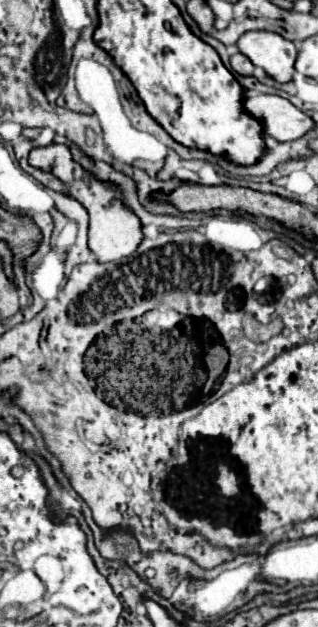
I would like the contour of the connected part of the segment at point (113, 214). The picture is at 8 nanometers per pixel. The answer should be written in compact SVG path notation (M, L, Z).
M46 145L46 147L34 147L30 151L28 157L32 167L44 169L54 173L58 179L62 179L70 189L72 189L72 197L78 199L88 215L90 215L90 231L88 231L88 245L92 249L92 253L98 257L100 263L108 263L108 261L118 261L124 259L128 255L132 255L138 245L144 239L142 233L142 223L138 219L138 215L124 205L124 197L118 185L114 185L112 181L102 181L96 179L90 171L86 171L70 153L70 149L66 145Z

